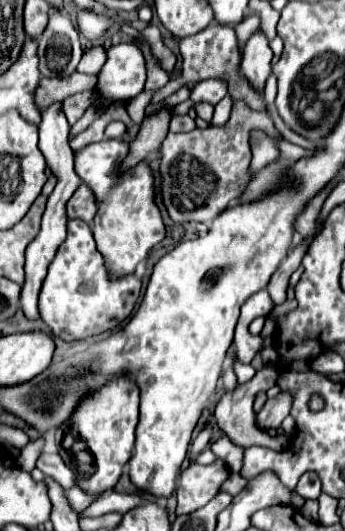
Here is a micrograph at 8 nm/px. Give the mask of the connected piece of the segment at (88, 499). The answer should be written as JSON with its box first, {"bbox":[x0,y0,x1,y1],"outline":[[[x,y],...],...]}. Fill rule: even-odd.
{"bbox":[69,488,97,512],"outline":[[[71,488],[69,490],[69,502],[73,504],[73,508],[77,508],[77,512],[83,512],[91,502],[95,502],[97,498],[85,494],[85,490],[81,488]]]}

